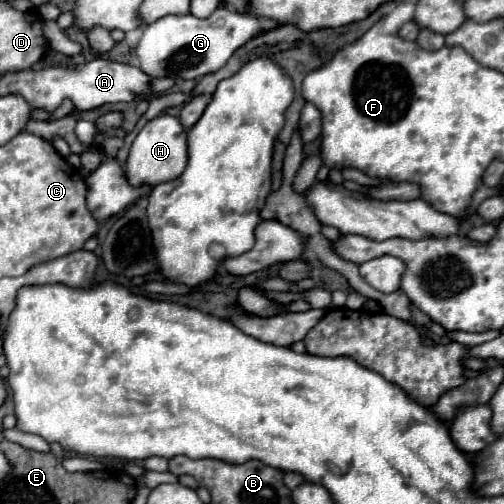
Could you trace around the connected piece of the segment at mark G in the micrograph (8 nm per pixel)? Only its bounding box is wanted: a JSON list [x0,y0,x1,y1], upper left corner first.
[135,7,263,79]

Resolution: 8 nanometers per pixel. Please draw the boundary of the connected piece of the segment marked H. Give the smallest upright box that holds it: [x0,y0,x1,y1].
[125,115,187,187]

